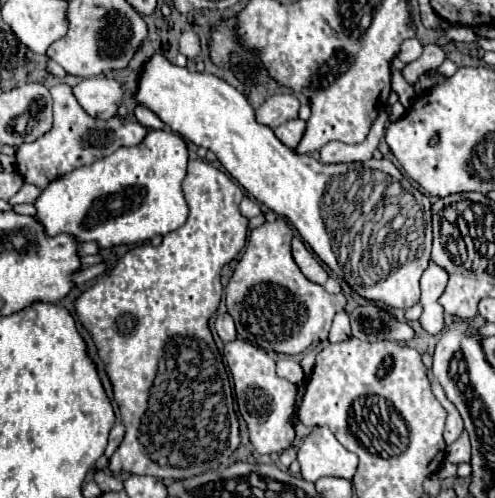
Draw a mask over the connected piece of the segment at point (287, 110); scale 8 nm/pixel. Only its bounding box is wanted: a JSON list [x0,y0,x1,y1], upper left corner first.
[255,94,299,128]

